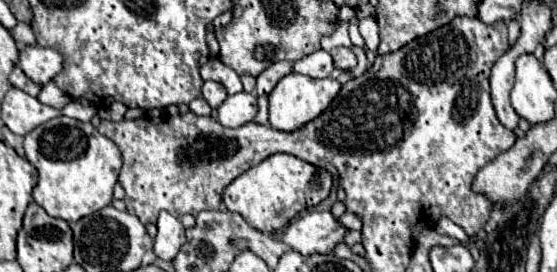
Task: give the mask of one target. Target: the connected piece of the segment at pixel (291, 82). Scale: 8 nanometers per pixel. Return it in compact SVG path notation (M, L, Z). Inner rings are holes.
M301 73L285 75L269 93L269 125L279 131L297 131L299 127L309 123L309 119L321 115L321 111L325 111L325 107L329 107L329 103L335 99L339 89L341 89L339 81L331 77L313 79Z

